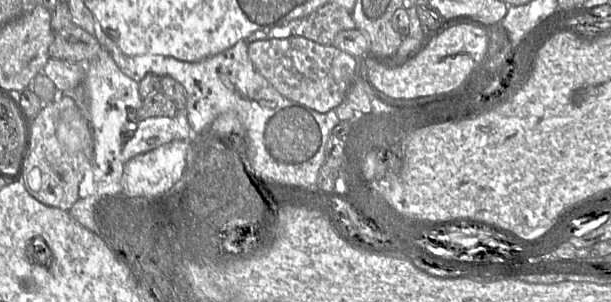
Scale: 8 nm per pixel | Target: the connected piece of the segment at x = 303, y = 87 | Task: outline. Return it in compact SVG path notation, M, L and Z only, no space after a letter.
M304 37L253 41L248 44L248 53L255 68L280 94L320 113L335 109L345 101L347 92L359 76L359 59L332 45L321 45Z

